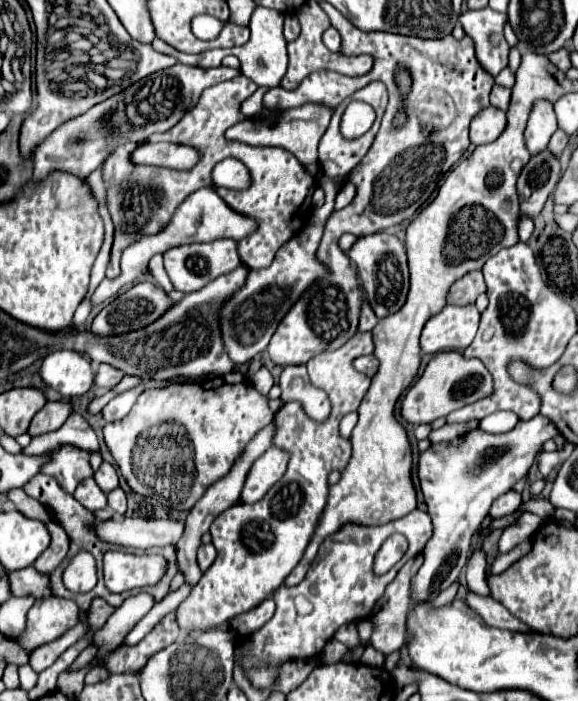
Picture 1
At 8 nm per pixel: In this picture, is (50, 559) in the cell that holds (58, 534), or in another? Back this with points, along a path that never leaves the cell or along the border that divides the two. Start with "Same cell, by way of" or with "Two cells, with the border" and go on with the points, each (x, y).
Same cell, by way of (54, 547)

